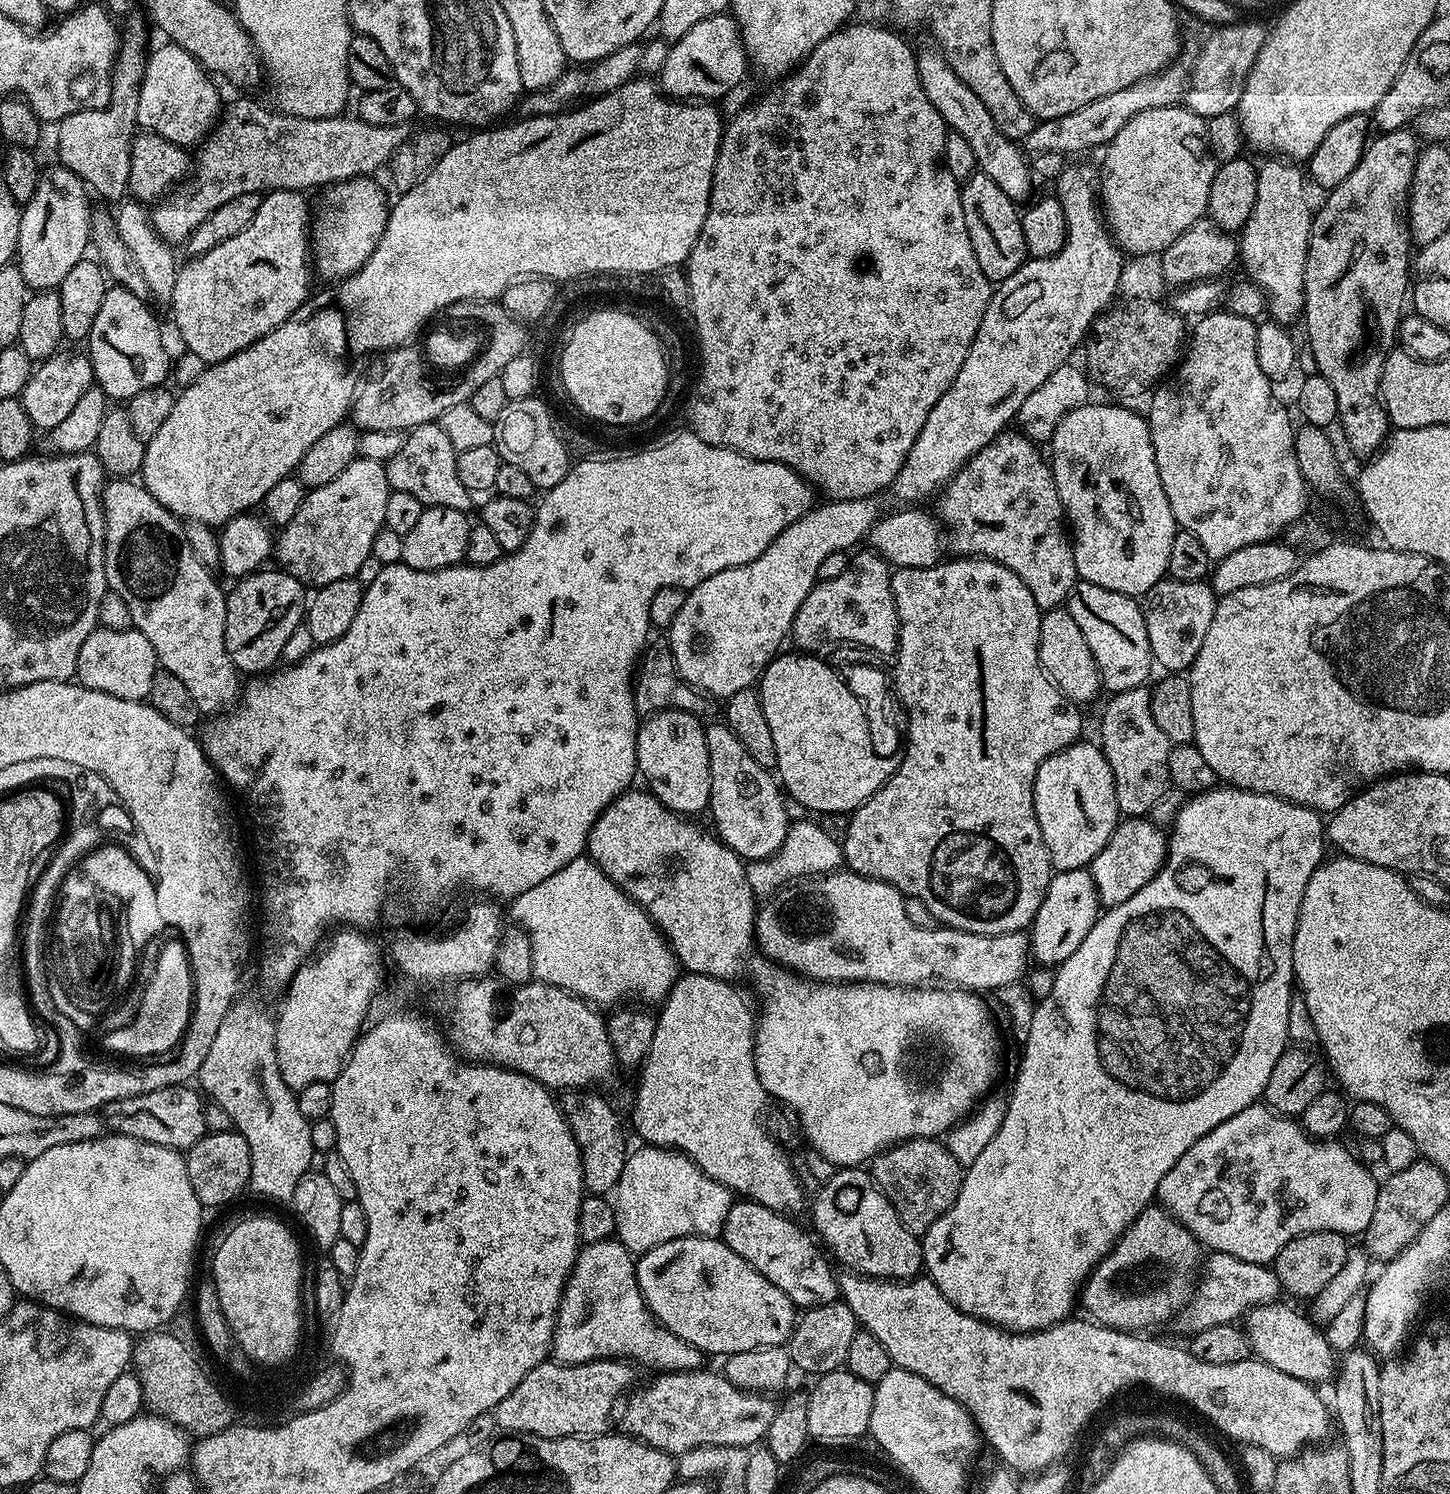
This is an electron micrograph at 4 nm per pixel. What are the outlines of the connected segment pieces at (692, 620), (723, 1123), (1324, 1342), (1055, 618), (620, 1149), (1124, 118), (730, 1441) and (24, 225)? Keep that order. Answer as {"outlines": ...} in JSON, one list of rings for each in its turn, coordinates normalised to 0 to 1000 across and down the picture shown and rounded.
{"outlines":[[[[598,332],[594,335],[565,337],[553,347],[550,347],[550,349],[543,351],[542,355],[539,355],[539,357],[537,357],[537,360],[534,360],[534,363],[531,363],[531,365],[528,365],[523,373],[520,373],[520,376],[498,382],[479,392],[472,398],[470,408],[468,408],[468,414],[465,414],[463,418],[459,421],[459,430],[463,435],[466,452],[477,461],[481,461],[491,467],[501,467],[509,465],[509,462],[519,460],[527,450],[528,445],[534,442],[540,434],[538,433],[541,428],[544,428],[550,407],[553,403],[556,403],[556,398],[559,398],[560,393],[564,390],[564,379],[567,379],[567,376],[572,373],[572,371],[590,367],[590,364],[598,359],[599,355],[608,345],[606,335],[604,332]]],[[[474,651],[470,653],[466,659],[461,662],[461,666],[457,670],[458,675],[452,680],[452,694],[448,700],[447,707],[440,716],[441,724],[439,726],[439,734],[436,736],[436,752],[439,754],[439,758],[442,760],[445,766],[452,766],[455,768],[466,769],[478,776],[491,789],[494,789],[498,794],[501,795],[506,799],[521,804],[522,806],[528,807],[531,810],[539,813],[549,813],[546,811],[555,811],[554,795],[552,793],[552,790],[549,788],[549,784],[546,782],[546,776],[543,774],[541,766],[535,762],[532,757],[527,756],[527,752],[524,749],[527,747],[527,736],[528,732],[526,724],[523,722],[523,716],[520,711],[520,700],[521,699],[521,683],[520,677],[516,675],[514,670],[510,667],[510,664],[508,662],[507,658],[501,656],[496,656],[492,653],[485,653],[481,651]]],[[[883,872],[865,876],[859,882],[859,891],[866,910],[872,910],[879,917],[884,917],[884,920],[890,920],[890,922],[900,924],[906,928],[910,928],[912,924],[918,924],[923,918],[923,906],[917,901],[915,894],[911,890],[910,892],[908,887],[895,876]]],[[[736,406],[724,407],[718,412],[716,438],[720,450],[726,454],[730,463],[740,471],[748,473],[748,471],[752,471],[760,463],[754,438],[752,438],[752,432],[749,432],[749,427],[746,427],[746,422],[743,422],[743,416],[741,416]]],[[[397,730],[388,736],[389,746],[394,755],[396,762],[400,768],[400,774],[403,778],[403,795],[408,799],[419,799],[424,796],[429,786],[431,778],[430,755],[428,747],[422,742],[422,739],[411,730]]],[[[812,39],[801,48],[785,52],[785,55],[782,55],[782,58],[777,58],[777,60],[768,60],[768,63],[763,63],[763,66],[754,66],[754,68],[749,68],[749,71],[743,71],[743,74],[738,74],[738,76],[712,82],[710,90],[705,95],[706,101],[709,103],[729,102],[739,106],[741,102],[750,102],[752,99],[761,100],[767,94],[768,90],[771,90],[771,87],[774,87],[774,84],[782,79],[782,76],[788,76],[788,74],[813,70],[819,59],[822,44],[821,39]]],[[[486,918],[459,918],[450,920],[450,924],[445,929],[439,928],[430,938],[430,958],[443,967],[460,972],[464,976],[468,976],[470,973],[484,968],[506,968],[516,971],[523,967],[530,961],[531,952],[534,952],[536,938],[532,938],[533,935],[526,932],[514,932],[506,928],[506,925],[501,924],[496,918]]],[[[38,112],[28,117],[23,133],[16,137],[14,143],[10,173],[22,194],[41,193],[43,186],[46,186],[46,183],[48,183],[48,181],[51,181],[51,178],[59,173],[62,166],[65,138],[61,135],[61,127],[58,120],[48,112]]]]}

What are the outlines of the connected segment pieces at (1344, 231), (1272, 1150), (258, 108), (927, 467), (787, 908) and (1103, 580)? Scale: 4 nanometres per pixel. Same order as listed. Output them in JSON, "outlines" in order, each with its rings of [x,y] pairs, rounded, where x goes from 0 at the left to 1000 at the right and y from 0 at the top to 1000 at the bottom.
{"outlines":[[[[971,84],[961,88],[952,88],[950,92],[941,100],[931,119],[918,127],[914,131],[916,132],[913,137],[907,140],[903,154],[898,210],[898,218],[902,222],[902,233],[908,243],[907,248],[917,256],[923,266],[923,286],[927,288],[930,301],[940,307],[948,305],[959,291],[957,278],[952,268],[952,254],[957,236],[963,230],[968,206],[972,198],[971,177],[972,179],[975,163],[968,144],[977,117],[977,106],[981,98],[977,89]]],[[[867,738],[859,740],[859,743],[851,746],[851,748],[846,748],[846,751],[843,751],[843,754],[837,754],[837,756],[834,756],[834,759],[826,762],[826,764],[823,764],[823,767],[821,767],[821,770],[818,770],[818,772],[815,772],[815,775],[812,775],[812,778],[810,778],[810,780],[807,780],[804,788],[801,788],[801,791],[799,791],[797,803],[812,818],[818,821],[818,823],[821,823],[821,826],[823,826],[823,829],[828,831],[831,836],[848,839],[851,842],[857,842],[857,845],[865,845],[874,847],[879,844],[880,840],[884,837],[884,834],[887,834],[887,831],[901,825],[924,825],[928,829],[932,829],[934,825],[935,827],[940,826],[945,821],[945,815],[948,815],[948,807],[950,805],[952,793],[946,788],[946,783],[928,766],[923,766],[924,764],[921,762],[911,763],[906,762],[892,748],[883,747],[874,739]]],[[[163,67],[154,73],[148,88],[137,97],[138,102],[134,104],[134,114],[121,127],[120,130],[111,133],[104,140],[106,154],[115,163],[126,164],[134,154],[150,138],[156,138],[159,133],[170,129],[181,129],[183,127],[206,129],[212,126],[223,127],[234,120],[243,120],[245,118],[257,118],[267,110],[271,103],[283,90],[282,84],[255,84],[248,79],[242,80],[240,76],[225,79],[208,79],[190,72],[181,72],[177,67]]],[[[734,112],[734,116],[727,120],[727,131],[732,138],[732,143],[735,149],[735,159],[732,167],[728,171],[721,173],[710,173],[706,175],[701,182],[697,186],[689,188],[685,195],[684,201],[680,205],[680,210],[677,210],[677,218],[674,218],[674,224],[669,232],[669,237],[666,237],[666,242],[663,242],[663,248],[661,248],[661,253],[647,266],[647,272],[641,274],[641,280],[639,280],[639,285],[636,285],[636,290],[630,293],[630,299],[628,299],[628,304],[625,304],[625,309],[622,315],[617,320],[614,331],[623,339],[632,339],[639,332],[645,333],[646,330],[659,320],[661,315],[672,307],[683,295],[687,294],[700,282],[702,272],[708,269],[708,266],[721,256],[724,250],[736,243],[741,233],[747,230],[757,212],[770,200],[772,185],[776,178],[776,169],[772,168],[757,136],[757,123],[750,115],[745,112]]],[[[577,582],[572,584],[568,586],[561,586],[552,588],[551,590],[544,591],[538,595],[534,600],[529,604],[523,606],[521,611],[521,623],[520,624],[520,632],[522,635],[532,645],[543,648],[549,653],[555,654],[561,657],[570,657],[572,659],[581,659],[583,657],[595,657],[597,659],[622,659],[624,661],[632,660],[640,660],[643,657],[648,657],[651,660],[657,661],[664,661],[666,664],[679,665],[679,664],[686,665],[688,662],[695,661],[697,659],[704,658],[707,655],[706,650],[710,646],[710,627],[708,623],[697,624],[697,625],[672,625],[666,622],[661,622],[653,620],[646,620],[644,621],[637,621],[630,620],[628,617],[628,614],[625,612],[623,606],[624,599],[620,597],[617,593],[614,593],[608,589],[603,589],[599,586],[593,586],[587,582]]],[[[750,269],[739,274],[730,282],[724,295],[724,313],[738,351],[739,370],[745,388],[763,395],[773,396],[781,400],[788,400],[793,390],[803,388],[807,376],[807,365],[812,351],[807,341],[801,320],[799,320],[799,309],[793,293],[791,280],[772,270]]]]}

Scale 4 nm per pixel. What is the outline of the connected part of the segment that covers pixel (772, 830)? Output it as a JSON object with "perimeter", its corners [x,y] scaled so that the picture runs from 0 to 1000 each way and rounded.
{"perimeter":[[[489,484],[486,488],[487,502],[490,505],[490,534],[488,543],[491,544],[494,550],[492,556],[496,562],[502,568],[506,568],[511,576],[528,576],[537,570],[543,558],[545,547],[541,539],[541,531],[536,520],[517,507],[514,499],[509,497],[501,484],[496,484]]]}

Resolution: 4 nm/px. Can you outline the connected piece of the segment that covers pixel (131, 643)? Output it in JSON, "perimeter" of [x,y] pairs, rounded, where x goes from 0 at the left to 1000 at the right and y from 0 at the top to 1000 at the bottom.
{"perimeter":[[[67,419],[57,430],[57,435],[54,435],[54,446],[52,454],[62,462],[68,462],[70,465],[76,465],[79,467],[101,469],[103,465],[103,456],[106,456],[106,451],[109,448],[109,442],[106,438],[106,432],[95,421],[76,422]]]}

